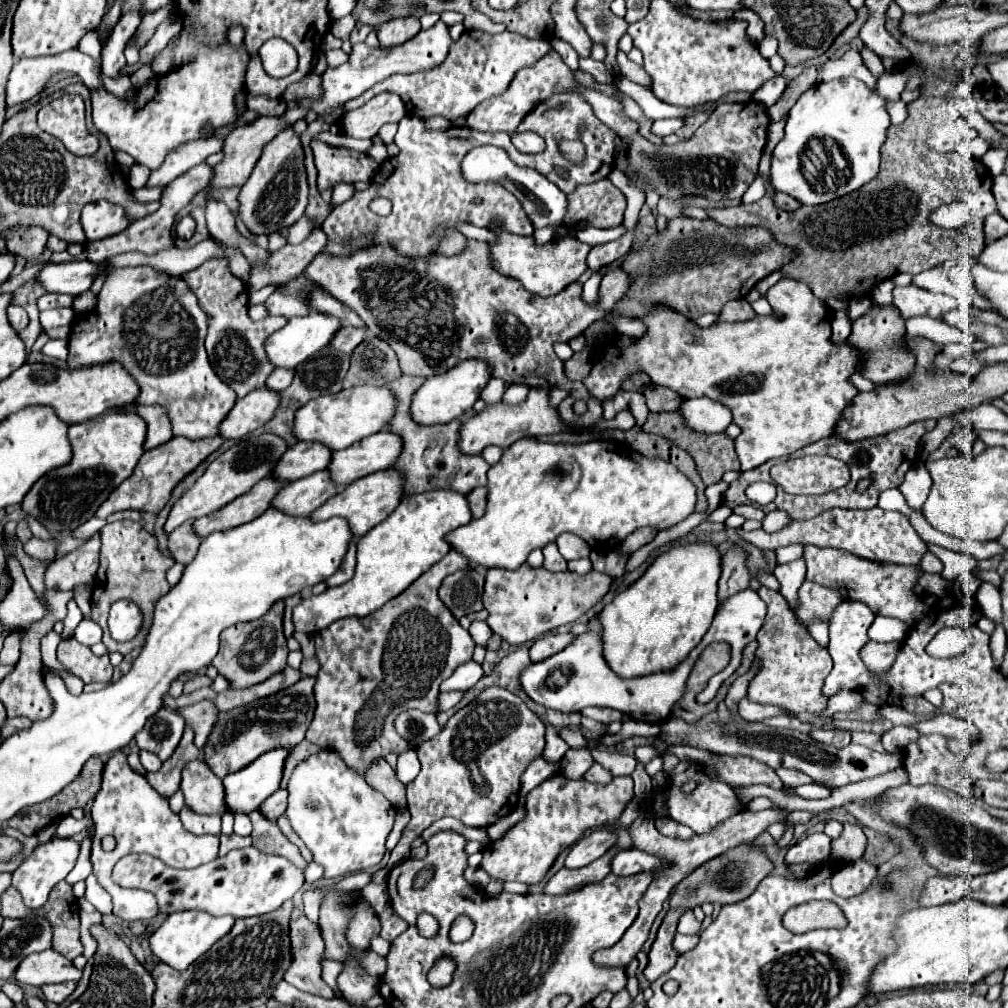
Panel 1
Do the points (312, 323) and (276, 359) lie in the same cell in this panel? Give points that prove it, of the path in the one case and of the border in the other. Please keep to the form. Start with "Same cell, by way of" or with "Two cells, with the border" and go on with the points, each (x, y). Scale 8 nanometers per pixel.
Same cell, by way of (303, 329)

